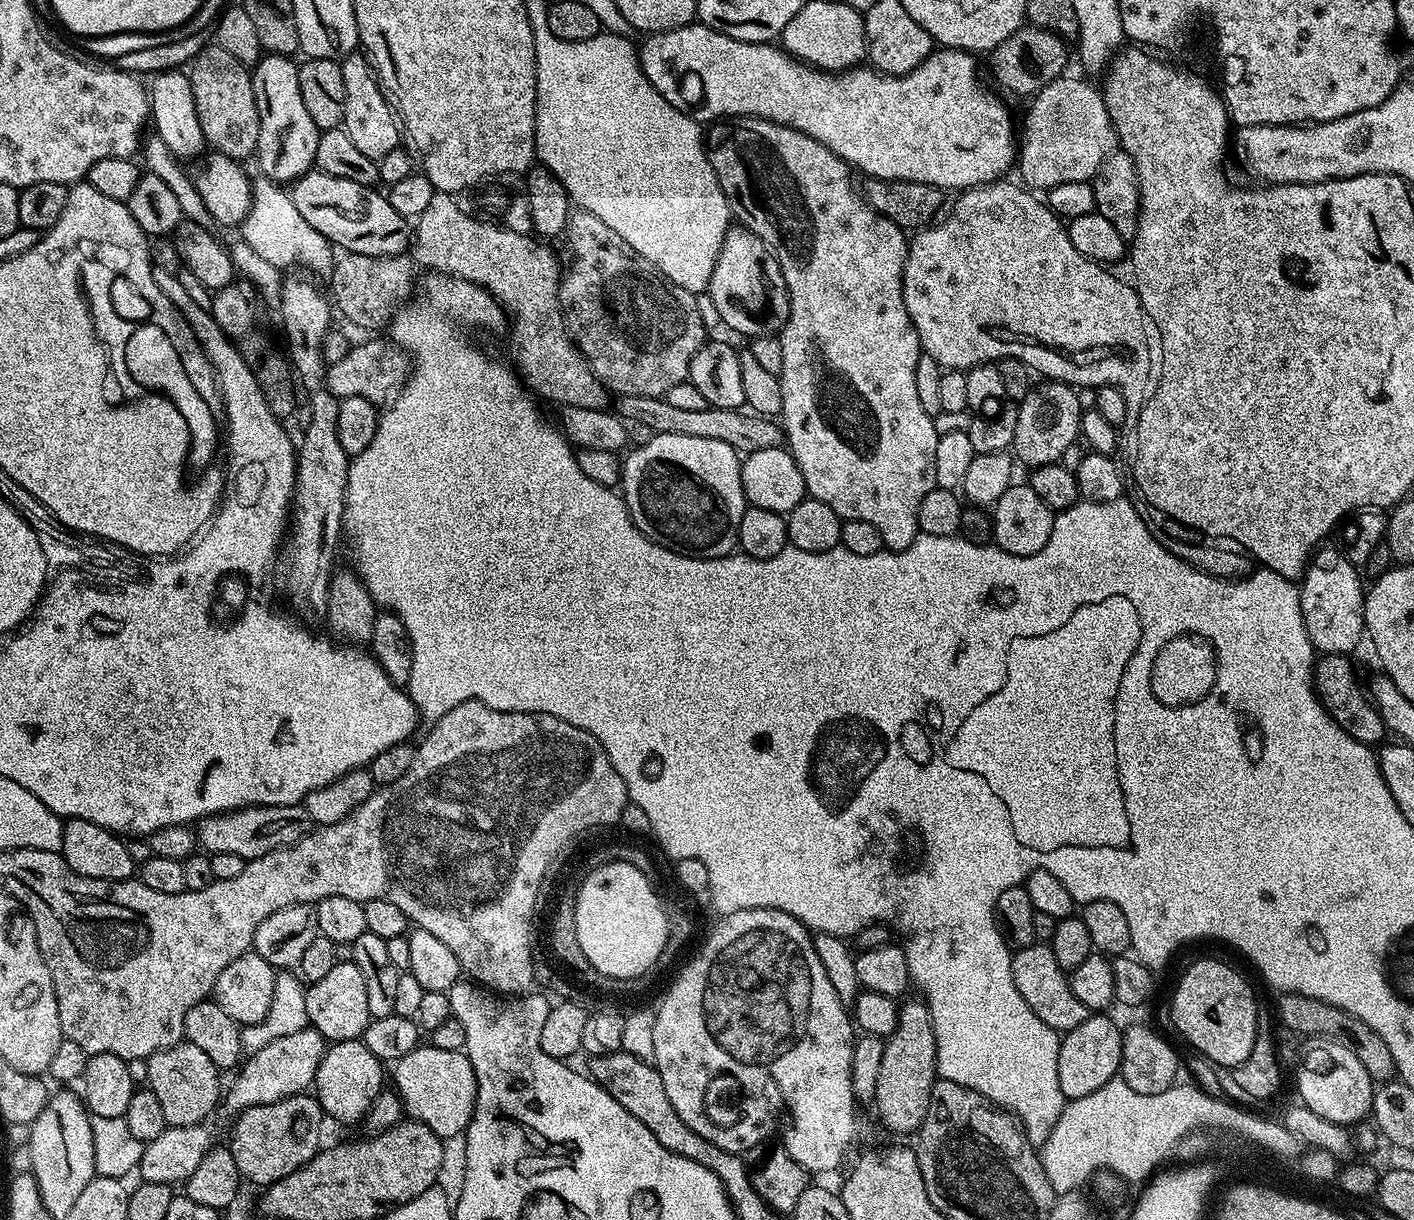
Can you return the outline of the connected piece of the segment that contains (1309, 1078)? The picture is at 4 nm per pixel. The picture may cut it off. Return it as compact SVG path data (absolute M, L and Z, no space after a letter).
M1316 1038L1312 1048L1304 1052L1300 1065L1296 1068L1296 1092L1299 1103L1305 1104L1314 1114L1335 1124L1356 1126L1363 1116L1372 1111L1374 1082L1366 1074L1366 1066L1358 1062L1352 1049L1335 1038Z

